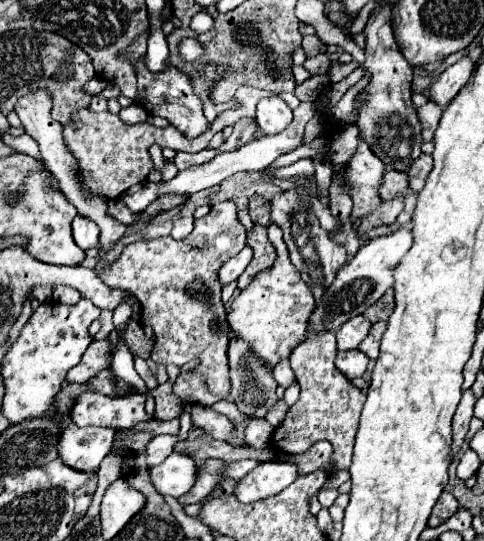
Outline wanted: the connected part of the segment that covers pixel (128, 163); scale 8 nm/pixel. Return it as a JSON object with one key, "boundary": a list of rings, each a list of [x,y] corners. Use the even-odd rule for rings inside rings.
{"boundary":[[[250,86],[238,88],[234,94],[236,106],[222,112],[212,122],[212,128],[204,136],[198,136],[196,140],[188,140],[186,136],[180,136],[180,132],[176,132],[176,128],[172,128],[172,126],[156,128],[148,122],[128,126],[118,116],[114,116],[110,112],[90,112],[88,108],[82,108],[76,114],[72,114],[72,122],[64,126],[64,144],[68,146],[72,156],[76,158],[76,170],[82,176],[82,188],[88,188],[88,192],[92,196],[102,196],[102,198],[114,200],[114,198],[120,198],[130,186],[142,184],[146,180],[146,176],[149,175],[154,166],[148,152],[148,148],[154,142],[168,146],[168,148],[176,148],[176,150],[182,148],[184,152],[200,152],[208,146],[212,136],[216,132],[220,132],[224,126],[234,126],[234,122],[238,118],[254,116],[256,104],[264,96],[274,96],[274,94],[262,92],[262,90],[250,88]]]}

